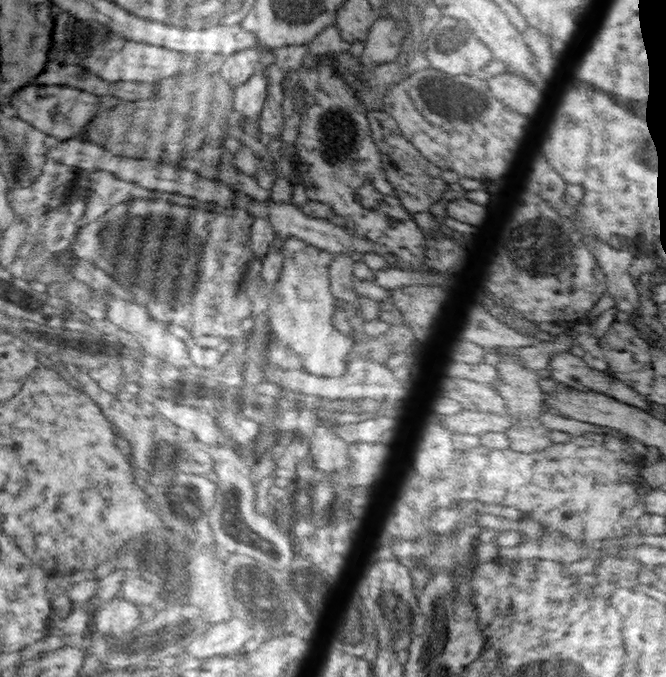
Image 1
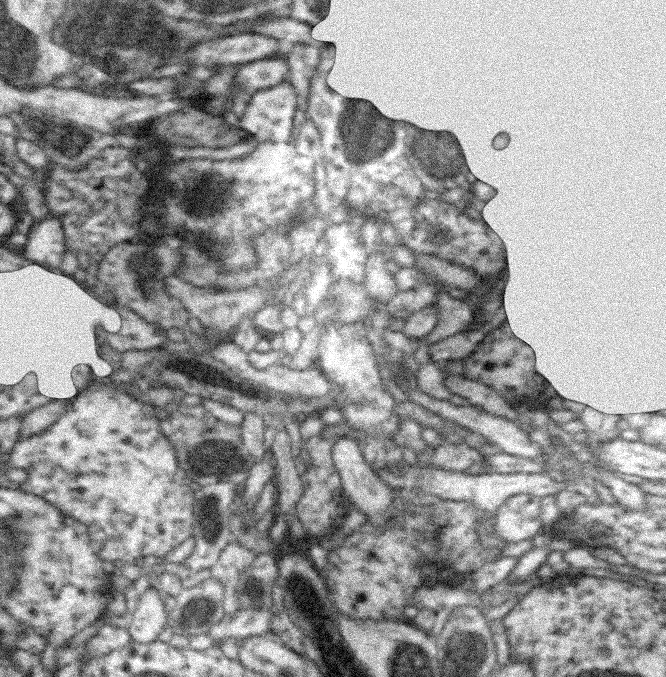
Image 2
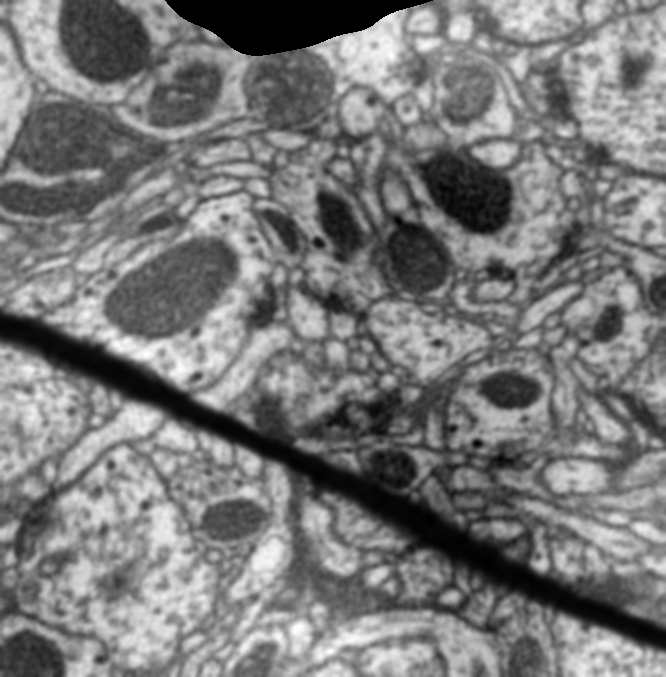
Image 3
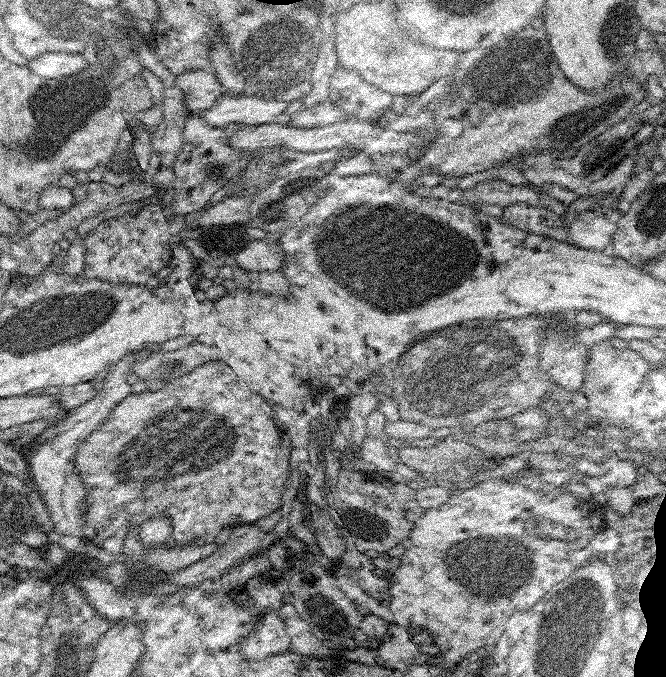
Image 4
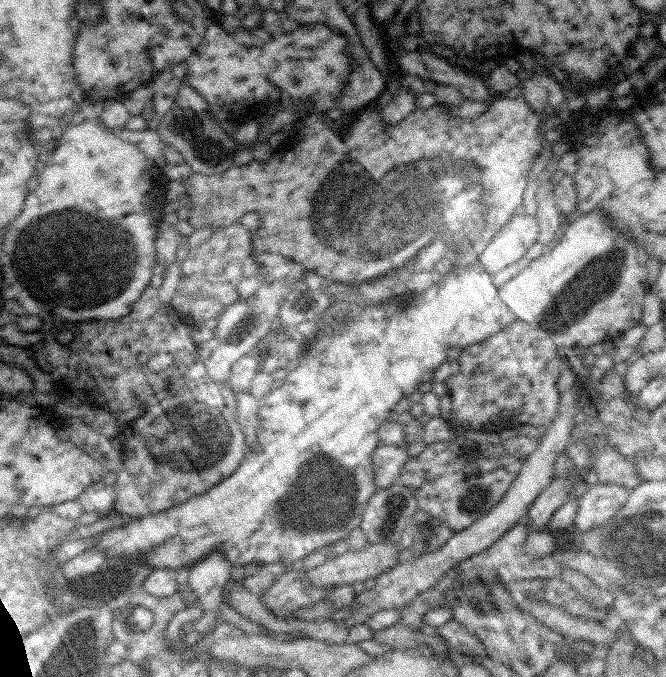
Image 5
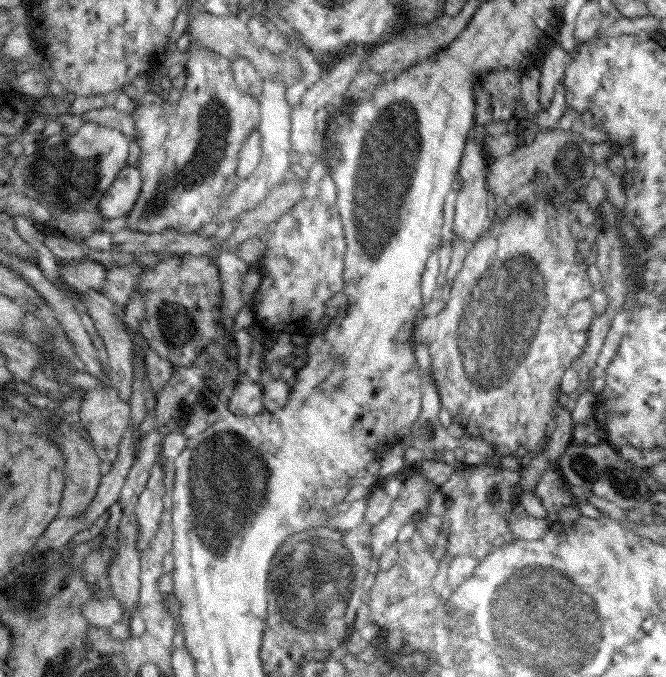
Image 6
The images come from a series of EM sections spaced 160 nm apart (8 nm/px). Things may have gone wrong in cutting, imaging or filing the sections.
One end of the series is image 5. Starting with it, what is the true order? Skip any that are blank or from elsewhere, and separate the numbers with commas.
5, 6, 4, 3, 2, 1

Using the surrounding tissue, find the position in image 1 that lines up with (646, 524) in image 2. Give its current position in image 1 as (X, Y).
(588, 479)

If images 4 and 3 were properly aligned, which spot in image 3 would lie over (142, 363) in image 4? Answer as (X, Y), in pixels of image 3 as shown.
(420, 453)

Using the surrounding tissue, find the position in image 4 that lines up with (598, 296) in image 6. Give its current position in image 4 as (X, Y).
(123, 565)

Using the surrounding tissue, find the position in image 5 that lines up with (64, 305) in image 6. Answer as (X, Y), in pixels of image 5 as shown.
(513, 593)

